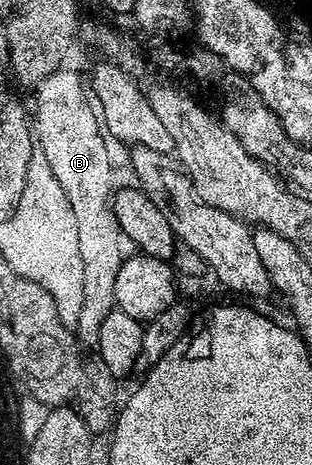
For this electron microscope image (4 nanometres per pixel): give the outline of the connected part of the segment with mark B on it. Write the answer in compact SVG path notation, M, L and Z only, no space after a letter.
M63 68L45 78L36 87L36 94L38 94L36 142L48 160L48 168L52 168L52 176L56 176L56 180L60 182L60 188L64 188L64 196L68 196L72 216L76 216L76 240L80 240L80 264L84 264L84 304L80 304L76 338L83 347L94 348L97 347L100 336L100 324L104 324L108 312L112 312L116 308L114 305L116 272L120 272L124 261L124 253L122 254L124 239L114 215L112 185L110 186L112 167L105 152L107 139L104 137L103 129L97 124L96 110L88 97L88 90L84 82L83 86L81 80L69 68Z

